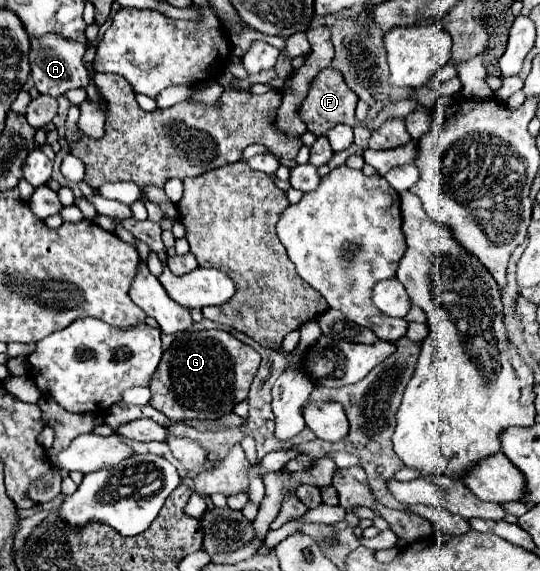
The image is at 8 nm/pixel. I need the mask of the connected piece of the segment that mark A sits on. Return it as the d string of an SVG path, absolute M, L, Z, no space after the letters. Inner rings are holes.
M47 33L43 37L31 37L29 65L31 65L31 77L35 81L37 91L43 95L51 95L51 97L61 97L69 89L87 87L89 75L81 63L85 49L87 49L87 45L73 41L73 39L65 39L55 33Z

